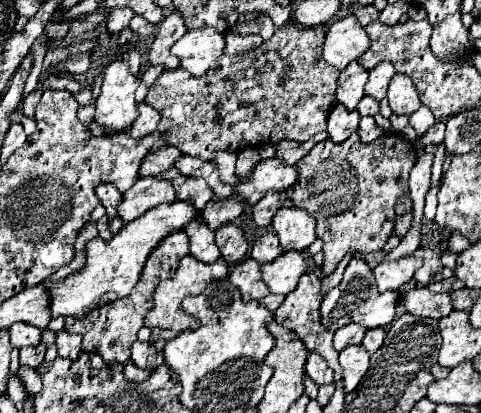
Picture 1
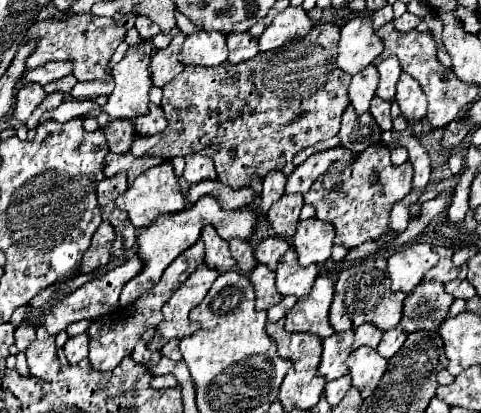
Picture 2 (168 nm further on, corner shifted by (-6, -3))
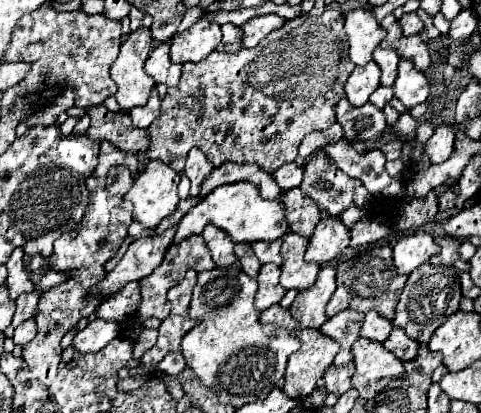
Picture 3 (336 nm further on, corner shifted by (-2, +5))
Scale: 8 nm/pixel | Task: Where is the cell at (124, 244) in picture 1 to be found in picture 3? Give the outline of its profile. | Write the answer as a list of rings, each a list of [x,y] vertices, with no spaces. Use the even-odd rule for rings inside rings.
[[[234,182],[214,188],[208,196],[204,196],[182,220],[178,222],[178,230],[174,234],[172,244],[180,244],[186,236],[200,234],[206,224],[214,224],[220,230],[228,232],[232,242],[254,242],[254,240],[276,240],[288,232],[288,224],[284,218],[284,208],[276,200],[264,200],[258,188],[250,182]]]

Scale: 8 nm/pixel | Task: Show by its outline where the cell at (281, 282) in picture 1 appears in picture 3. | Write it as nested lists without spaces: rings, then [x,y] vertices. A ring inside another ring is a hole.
[[[294,232],[284,236],[284,244],[282,244],[282,250],[280,250],[280,256],[282,256],[280,284],[286,290],[290,290],[290,288],[306,290],[314,284],[314,280],[318,276],[320,264],[304,262],[306,244],[308,244],[308,238],[298,236]]]

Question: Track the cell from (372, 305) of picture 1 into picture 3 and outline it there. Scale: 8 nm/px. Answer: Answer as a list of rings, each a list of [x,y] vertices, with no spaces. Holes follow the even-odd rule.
[[[390,246],[372,248],[372,250],[364,252],[362,256],[356,256],[356,258],[350,258],[350,260],[338,264],[338,268],[336,268],[338,286],[328,302],[326,314],[328,314],[328,318],[332,318],[346,308],[362,312],[362,314],[368,310],[376,310],[386,320],[394,320],[394,310],[396,310],[398,298],[402,294],[404,282],[406,282],[406,276],[400,276],[398,272],[394,272],[392,248]]]

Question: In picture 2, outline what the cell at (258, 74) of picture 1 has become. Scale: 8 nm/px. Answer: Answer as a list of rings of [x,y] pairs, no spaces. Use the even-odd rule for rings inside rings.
[[[326,22],[314,26],[302,38],[288,40],[282,44],[282,48],[260,52],[258,56],[240,64],[222,62],[214,68],[186,66],[182,74],[164,86],[162,110],[166,114],[168,126],[158,136],[136,138],[132,152],[138,158],[158,156],[162,160],[172,160],[192,152],[210,156],[216,164],[218,180],[232,188],[250,186],[254,176],[262,180],[268,172],[282,170],[284,164],[292,162],[300,150],[328,140],[340,130],[340,116],[350,104],[348,86],[352,76],[334,64],[334,56],[338,56],[338,36],[340,26]]]

